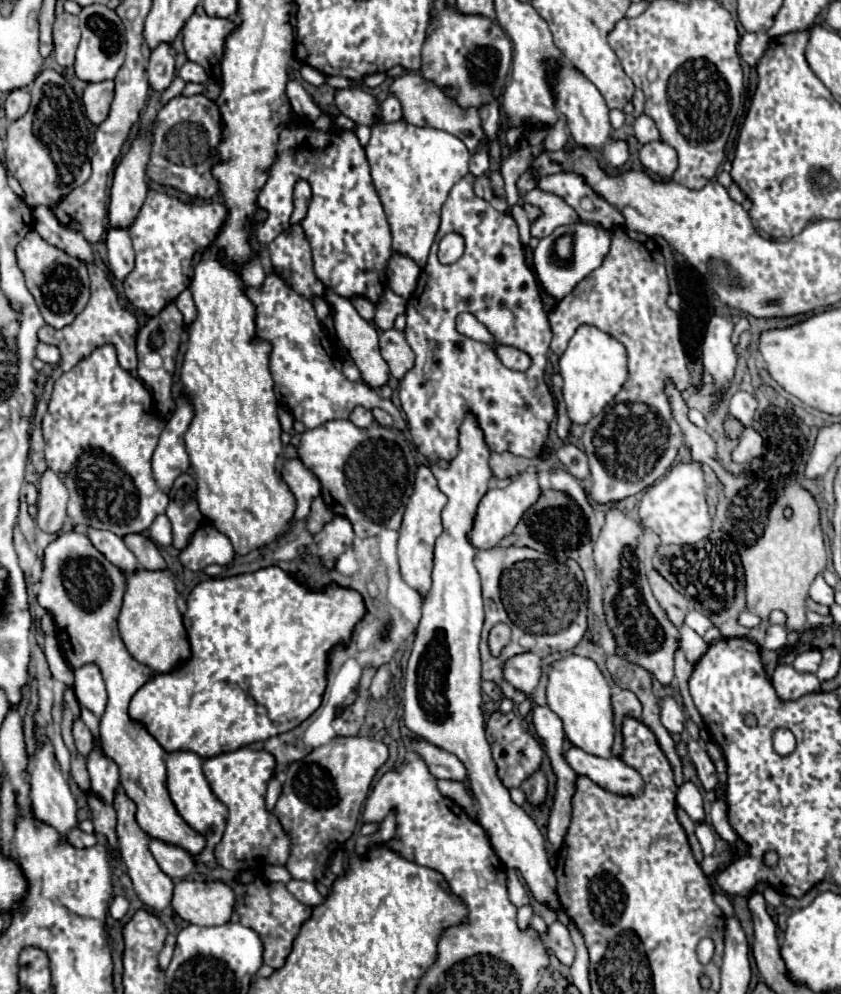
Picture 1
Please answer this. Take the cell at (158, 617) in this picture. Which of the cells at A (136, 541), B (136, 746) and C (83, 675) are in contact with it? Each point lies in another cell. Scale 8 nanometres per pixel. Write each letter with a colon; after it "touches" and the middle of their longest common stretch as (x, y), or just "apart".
A: touches (152, 570)
B: touches (121, 637)
C: apart

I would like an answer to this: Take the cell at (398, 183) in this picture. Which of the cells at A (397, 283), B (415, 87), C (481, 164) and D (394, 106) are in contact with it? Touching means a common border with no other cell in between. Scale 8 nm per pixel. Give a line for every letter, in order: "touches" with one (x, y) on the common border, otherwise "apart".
A: touches (409, 258)
B: touches (441, 130)
C: touches (468, 162)
D: touches (389, 124)

